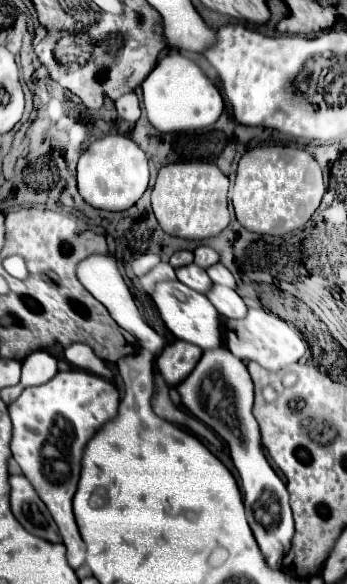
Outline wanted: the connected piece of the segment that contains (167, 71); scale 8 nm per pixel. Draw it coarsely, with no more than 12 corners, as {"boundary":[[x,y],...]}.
{"boundary":[[181,53],[159,59],[141,89],[159,133],[203,129],[225,107]]}

